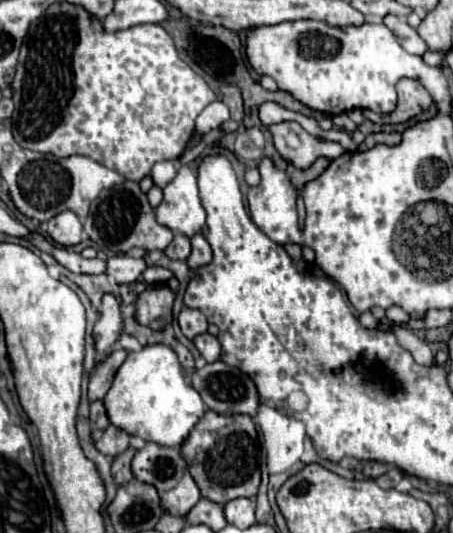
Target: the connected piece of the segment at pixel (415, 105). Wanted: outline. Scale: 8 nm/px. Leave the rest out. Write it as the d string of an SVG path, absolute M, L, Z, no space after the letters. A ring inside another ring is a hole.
M409 78L399 80L397 94L399 94L399 102L397 102L395 112L381 116L381 124L407 122L407 120L419 116L421 112L425 112L433 104L431 94L417 80L409 80Z

